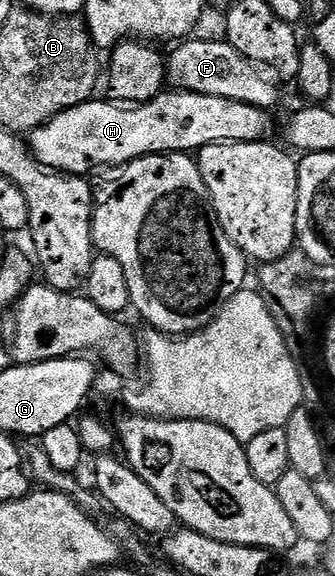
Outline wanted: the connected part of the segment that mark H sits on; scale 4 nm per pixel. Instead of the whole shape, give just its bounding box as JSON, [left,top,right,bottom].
[28,89,274,176]

